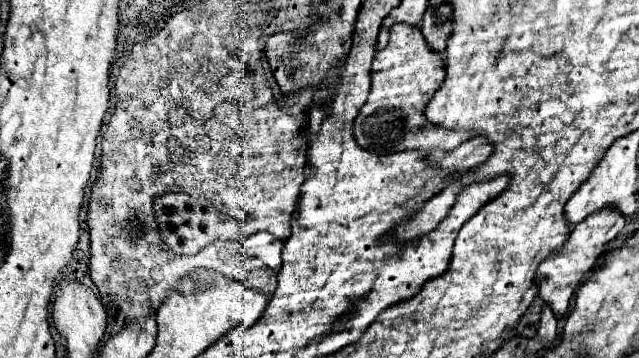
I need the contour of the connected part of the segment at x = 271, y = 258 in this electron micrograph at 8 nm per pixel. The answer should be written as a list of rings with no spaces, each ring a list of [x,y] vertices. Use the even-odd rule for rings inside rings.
[[[257,232],[253,236],[249,236],[247,240],[243,240],[243,248],[247,256],[257,256],[261,258],[269,268],[273,268],[275,272],[281,266],[281,248],[283,248],[283,240],[275,238],[269,232]]]

